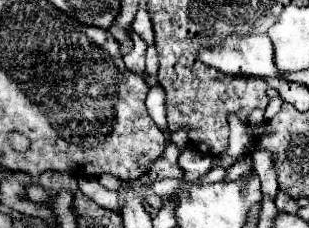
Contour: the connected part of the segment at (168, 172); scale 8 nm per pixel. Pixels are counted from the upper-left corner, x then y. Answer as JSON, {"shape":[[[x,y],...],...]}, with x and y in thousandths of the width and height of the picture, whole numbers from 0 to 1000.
{"shape":[[[531,689],[505,697],[485,741],[472,750],[472,768],[485,768],[492,794],[505,785],[537,785],[537,776],[563,776],[563,785],[595,785],[595,750],[583,732],[557,732]]]}

